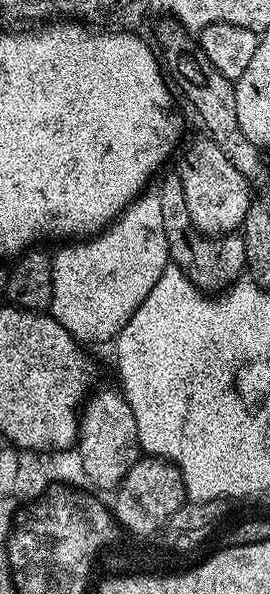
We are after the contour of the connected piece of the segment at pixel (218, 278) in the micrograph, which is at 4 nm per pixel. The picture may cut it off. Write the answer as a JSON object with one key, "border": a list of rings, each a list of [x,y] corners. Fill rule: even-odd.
{"border":[[[177,173],[170,174],[156,190],[164,220],[165,235],[170,249],[169,261],[181,268],[188,280],[203,292],[221,292],[231,285],[247,269],[245,264],[244,240],[241,233],[207,236],[194,229],[184,204],[182,179]]]}

